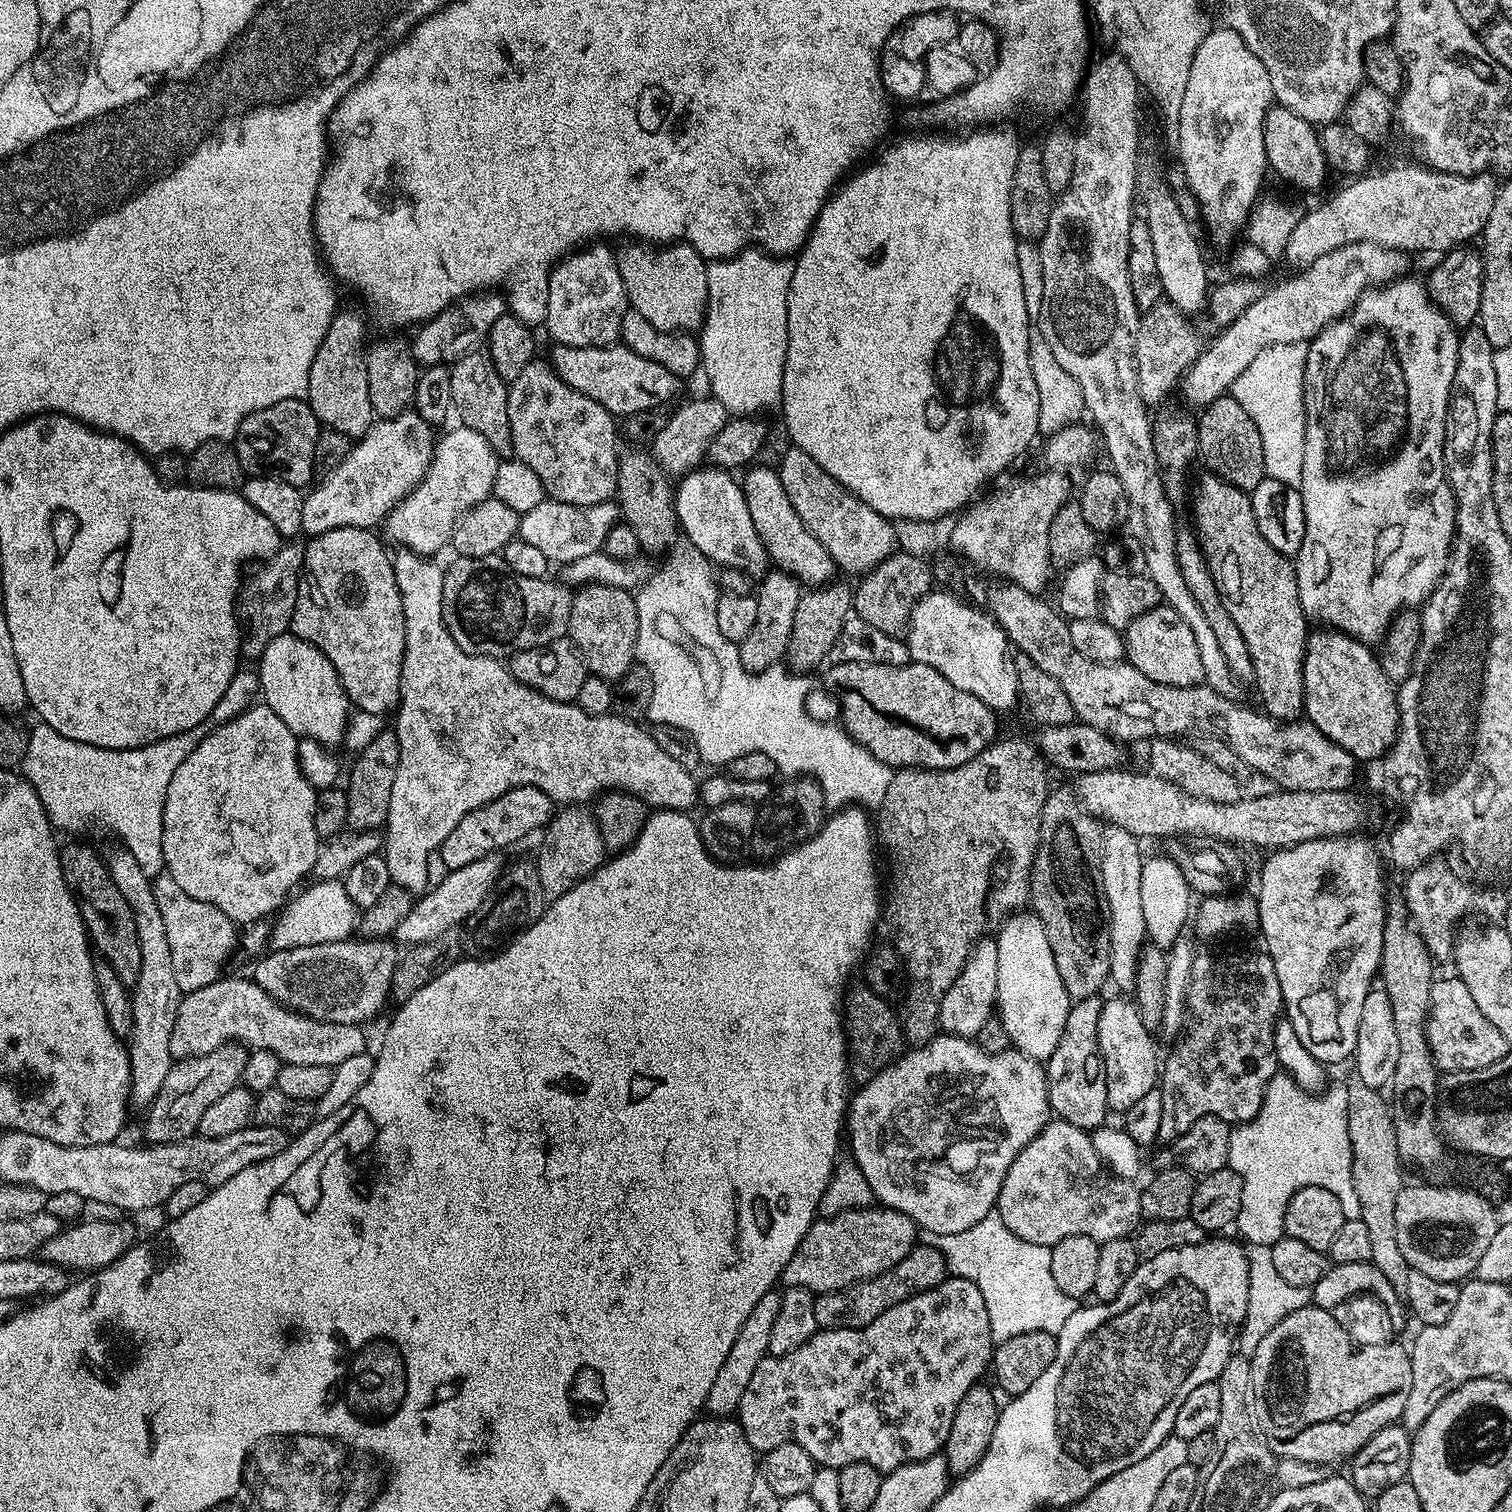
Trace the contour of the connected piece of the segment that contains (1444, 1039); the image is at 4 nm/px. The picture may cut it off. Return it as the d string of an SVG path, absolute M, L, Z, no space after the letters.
M1458 978L1452 980L1437 979L1432 986L1432 1001L1428 1004L1428 1045L1432 1051L1432 1060L1441 1073L1477 1072L1502 1058L1510 1051L1506 1038L1482 1014L1478 1002L1470 995L1466 982Z

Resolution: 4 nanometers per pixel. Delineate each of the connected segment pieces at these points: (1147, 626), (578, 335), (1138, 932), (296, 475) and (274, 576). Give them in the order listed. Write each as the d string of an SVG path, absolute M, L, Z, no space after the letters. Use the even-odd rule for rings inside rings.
M1157 606L1142 614L1142 618L1134 618L1128 628L1123 629L1124 655L1127 663L1133 664L1146 678L1154 682L1162 682L1166 686L1194 686L1204 683L1204 671L1202 670L1202 657L1198 652L1198 642L1194 642L1194 630L1182 622L1182 618L1167 606Z
M596 242L573 251L559 261L548 276L544 324L556 344L565 344L571 348L603 348L615 345L620 340L622 318L625 312L629 311L630 305L626 298L626 290L622 286L622 274L618 274L616 252L604 244L607 243Z
M1108 824L1102 832L1100 869L1102 886L1108 903L1108 925L1110 926L1110 970L1111 983L1128 994L1136 987L1136 971L1140 954L1149 939L1145 915L1142 914L1141 881L1145 857L1140 856L1141 841L1130 830L1117 824Z
M307 399L274 402L274 406L250 414L238 426L234 437L238 462L242 462L248 476L278 476L282 482L290 482L294 487L303 489L304 484L313 483L312 472L317 471L314 462L314 442L318 442L321 427L322 425L316 419L314 410L308 404Z
M296 542L285 543L267 563L257 568L260 569L249 582L247 579L240 592L242 596L238 598L238 616L246 629L246 639L242 644L245 661L255 661L264 653L266 646L274 642L274 638L285 635L291 629L304 570L304 549Z

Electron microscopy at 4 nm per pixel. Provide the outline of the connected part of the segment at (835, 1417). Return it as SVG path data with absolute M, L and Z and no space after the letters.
M949 1275L938 1286L926 1290L922 1294L914 1294L878 1314L874 1322L865 1328L826 1328L818 1330L798 1350L785 1356L765 1356L754 1370L754 1378L750 1378L750 1386L746 1394L742 1394L738 1419L750 1446L757 1454L774 1450L774 1446L797 1444L810 1454L817 1465L842 1469L854 1462L866 1462L874 1466L881 1474L894 1471L898 1466L925 1460L937 1455L943 1449L946 1438L950 1434L950 1425L954 1422L954 1410L958 1410L958 1402L966 1398L966 1390L970 1390L981 1379L983 1372L989 1371L994 1351L994 1341L990 1334L990 1314L986 1310L986 1298L982 1298L982 1290L974 1282L961 1276Z

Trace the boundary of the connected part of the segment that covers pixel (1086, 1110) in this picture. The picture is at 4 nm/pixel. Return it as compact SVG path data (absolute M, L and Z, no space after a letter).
M1099 995L1073 1003L1070 1014L1066 1018L1066 1026L1062 1030L1062 1038L1058 1038L1058 1046L1054 1054L1046 1062L1048 1077L1048 1104L1057 1117L1074 1126L1085 1130L1095 1130L1105 1123L1104 1115L1109 1115L1110 1109L1106 1102L1106 1074L1104 1073L1104 1059L1098 1046L1098 1020L1100 1018Z

